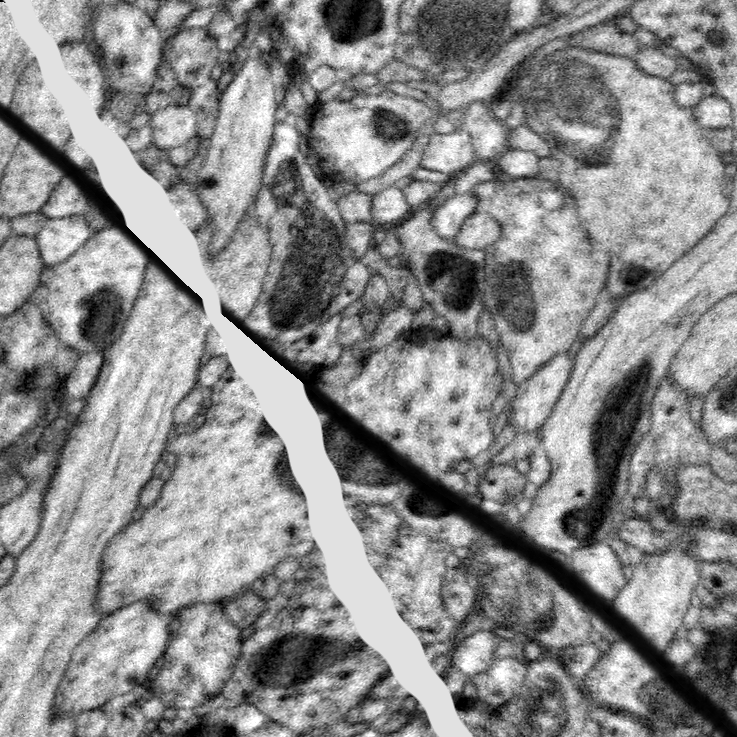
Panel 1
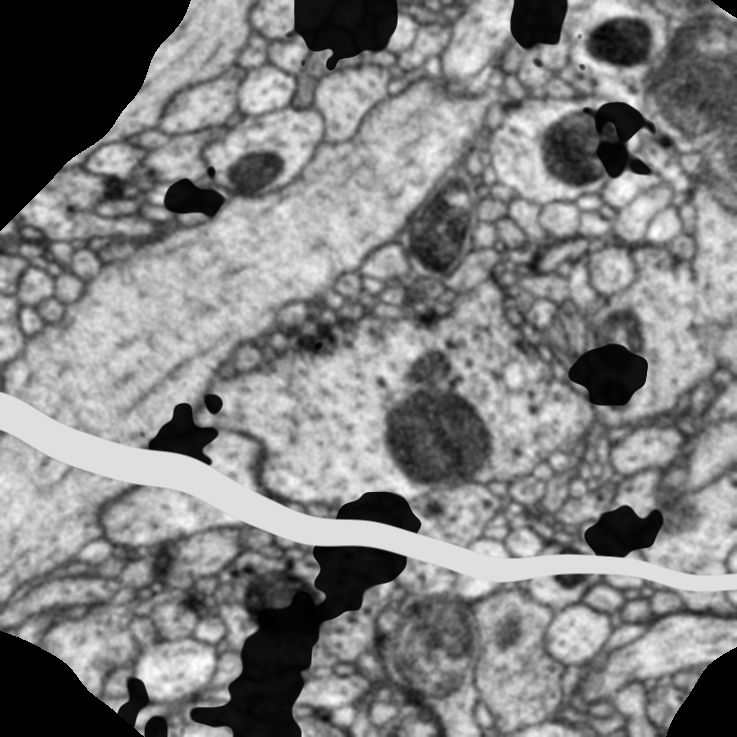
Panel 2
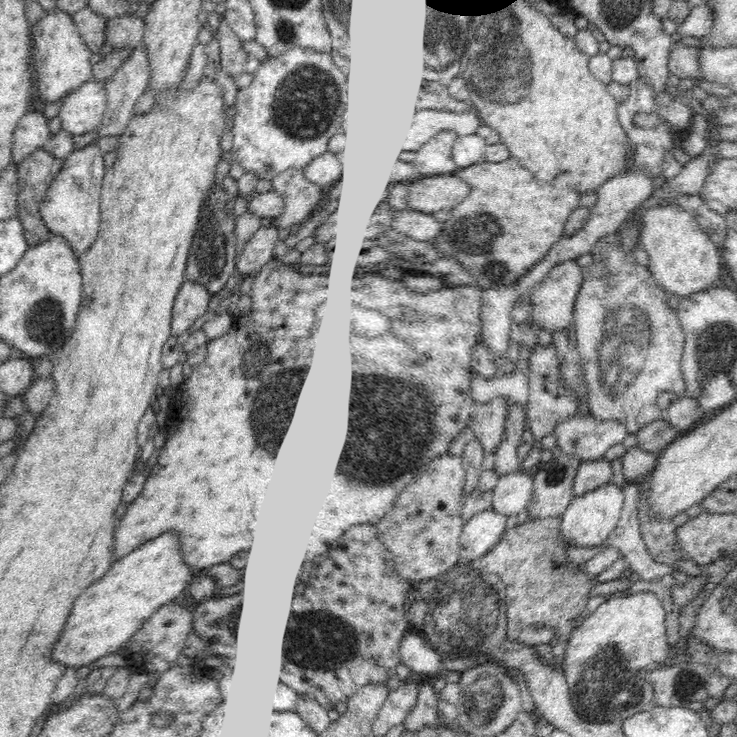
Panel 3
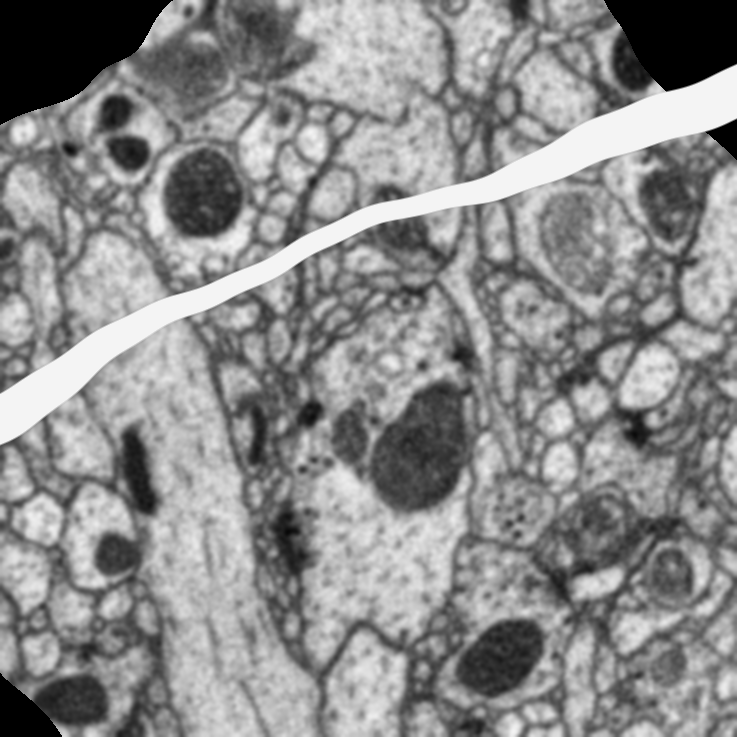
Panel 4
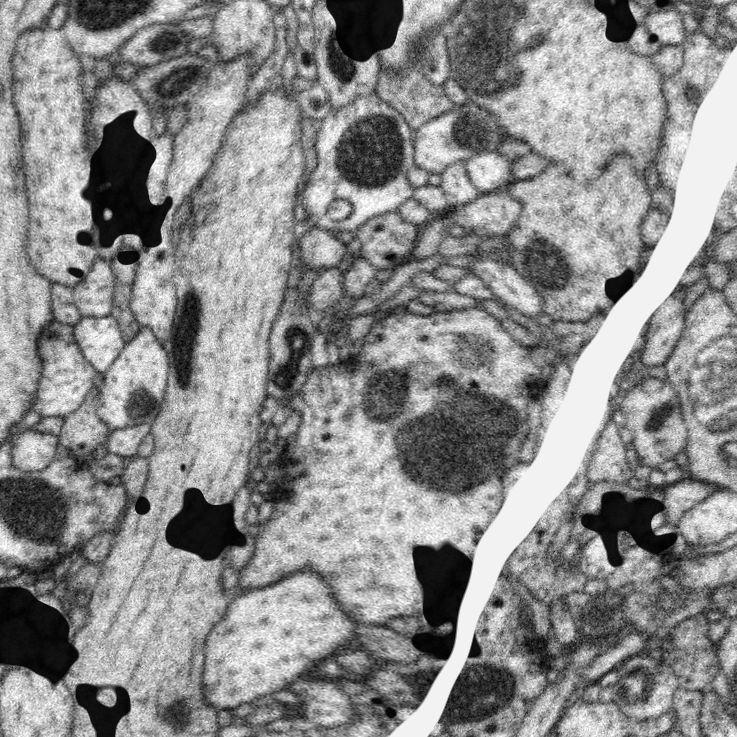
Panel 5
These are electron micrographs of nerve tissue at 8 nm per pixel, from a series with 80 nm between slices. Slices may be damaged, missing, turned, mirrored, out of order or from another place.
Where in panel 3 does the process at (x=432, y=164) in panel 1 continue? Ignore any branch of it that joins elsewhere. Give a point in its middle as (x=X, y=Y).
(x=416, y=129)

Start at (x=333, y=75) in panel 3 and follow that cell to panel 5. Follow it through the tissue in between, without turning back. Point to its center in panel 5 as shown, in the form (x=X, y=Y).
(x=364, y=153)

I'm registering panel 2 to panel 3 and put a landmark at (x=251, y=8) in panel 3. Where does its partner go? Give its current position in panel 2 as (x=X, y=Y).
(x=573, y=39)

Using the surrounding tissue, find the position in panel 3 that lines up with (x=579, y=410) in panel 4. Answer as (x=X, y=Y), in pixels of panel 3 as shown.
(x=531, y=503)

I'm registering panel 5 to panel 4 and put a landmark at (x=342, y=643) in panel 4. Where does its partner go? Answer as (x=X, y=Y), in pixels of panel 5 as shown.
(x=275, y=585)

